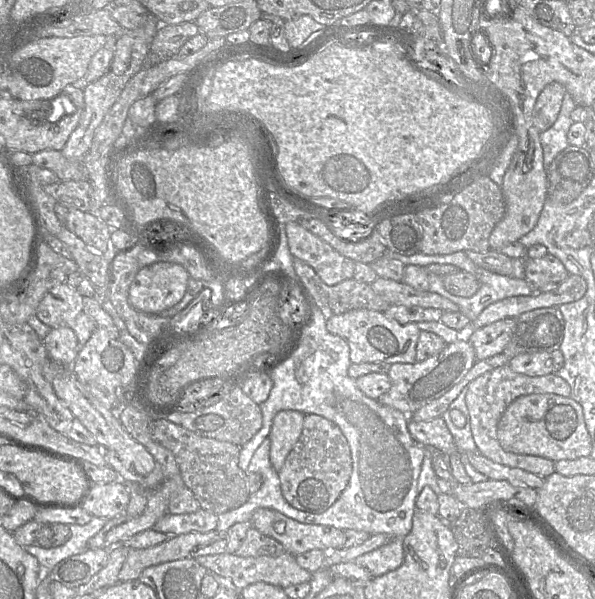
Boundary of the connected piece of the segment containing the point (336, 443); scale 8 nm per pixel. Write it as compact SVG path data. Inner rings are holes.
M305 414L300 438L278 472L286 501L299 510L321 513L338 499L351 474L350 446L339 426L321 415Z

